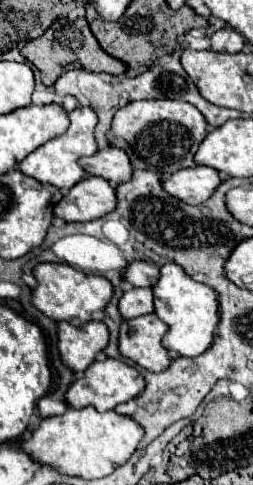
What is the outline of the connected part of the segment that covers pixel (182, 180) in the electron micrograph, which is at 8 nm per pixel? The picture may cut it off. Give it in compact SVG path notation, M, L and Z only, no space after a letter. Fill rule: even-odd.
M208 166L184 168L174 172L168 180L162 182L164 190L186 204L204 204L212 192L220 186L220 172Z

